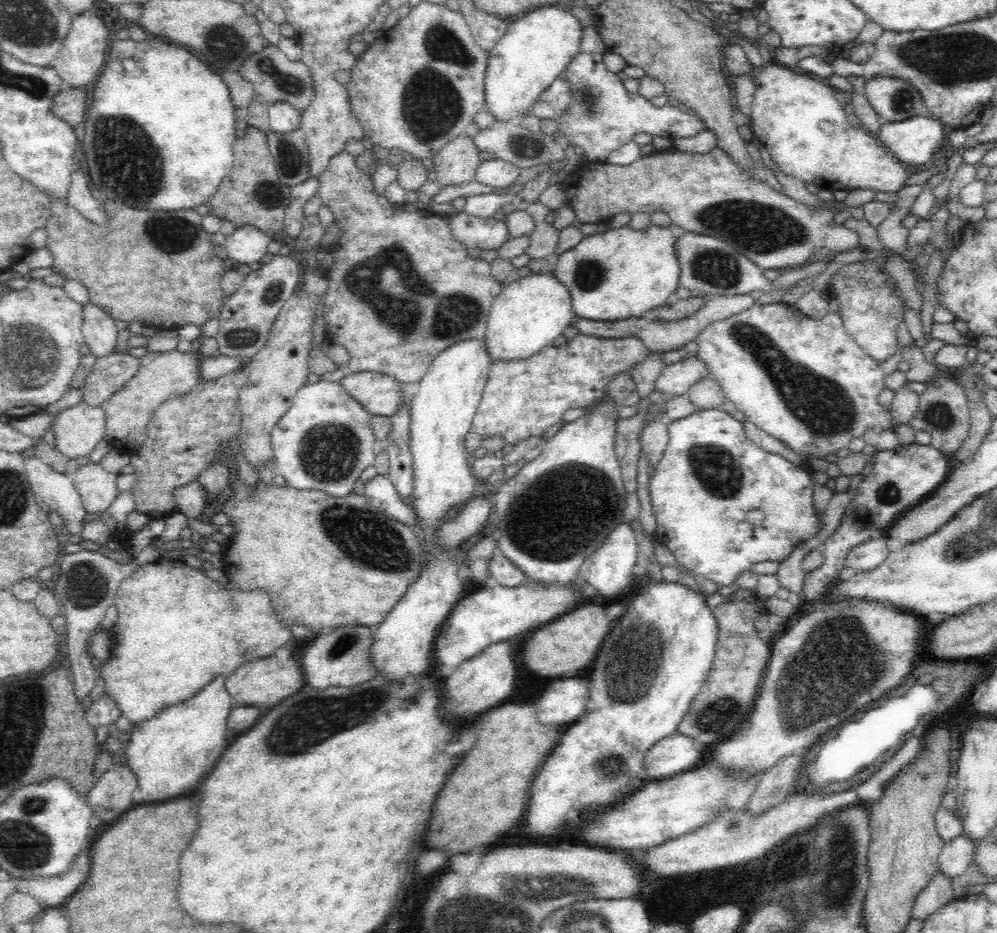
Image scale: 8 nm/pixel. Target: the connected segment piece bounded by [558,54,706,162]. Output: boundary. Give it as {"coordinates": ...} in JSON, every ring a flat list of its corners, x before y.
{"coordinates":[[576,54,564,72,564,80,572,86,572,104,558,126,564,132,564,144,572,144,574,148,586,150,588,162,606,162,612,152,620,146,632,142,632,138,640,132,650,134,652,138,694,138,706,130,706,124,692,112,680,112,674,106,654,106,648,98,630,94,616,74,608,72,604,66,604,54]]}

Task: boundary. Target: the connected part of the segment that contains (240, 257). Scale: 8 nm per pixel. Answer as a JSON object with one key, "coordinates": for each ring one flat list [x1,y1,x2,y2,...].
{"coordinates":[[240,226,226,236,224,248,228,250,232,260,240,264,252,264,252,262,260,262,260,258,268,254,270,242,272,238,262,230,254,226]]}

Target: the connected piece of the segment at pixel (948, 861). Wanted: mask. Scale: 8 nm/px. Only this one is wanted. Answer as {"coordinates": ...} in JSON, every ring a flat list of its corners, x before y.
{"coordinates":[[964,834,948,842,940,852,940,874,948,878,958,878,968,872,968,864,974,858,974,844]]}

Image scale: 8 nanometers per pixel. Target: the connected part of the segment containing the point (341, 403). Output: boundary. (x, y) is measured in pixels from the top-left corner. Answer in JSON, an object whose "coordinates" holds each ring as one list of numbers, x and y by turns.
{"coordinates":[[318,380,300,388,300,392,294,396,292,406,284,412,284,416,280,416,270,434,276,468,286,478,286,486,310,492,320,490,330,496,348,496,350,492,354,492,354,482,360,480,362,470,376,464,376,440,378,438,372,430,372,414,360,402,356,402,356,398,340,382,328,380]]}

